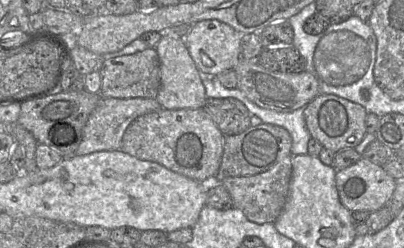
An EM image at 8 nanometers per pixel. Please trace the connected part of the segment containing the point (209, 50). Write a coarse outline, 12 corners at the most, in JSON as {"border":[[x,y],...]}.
{"border":[[219,20],[196,22],[184,38],[200,72],[233,69],[242,34]]}

